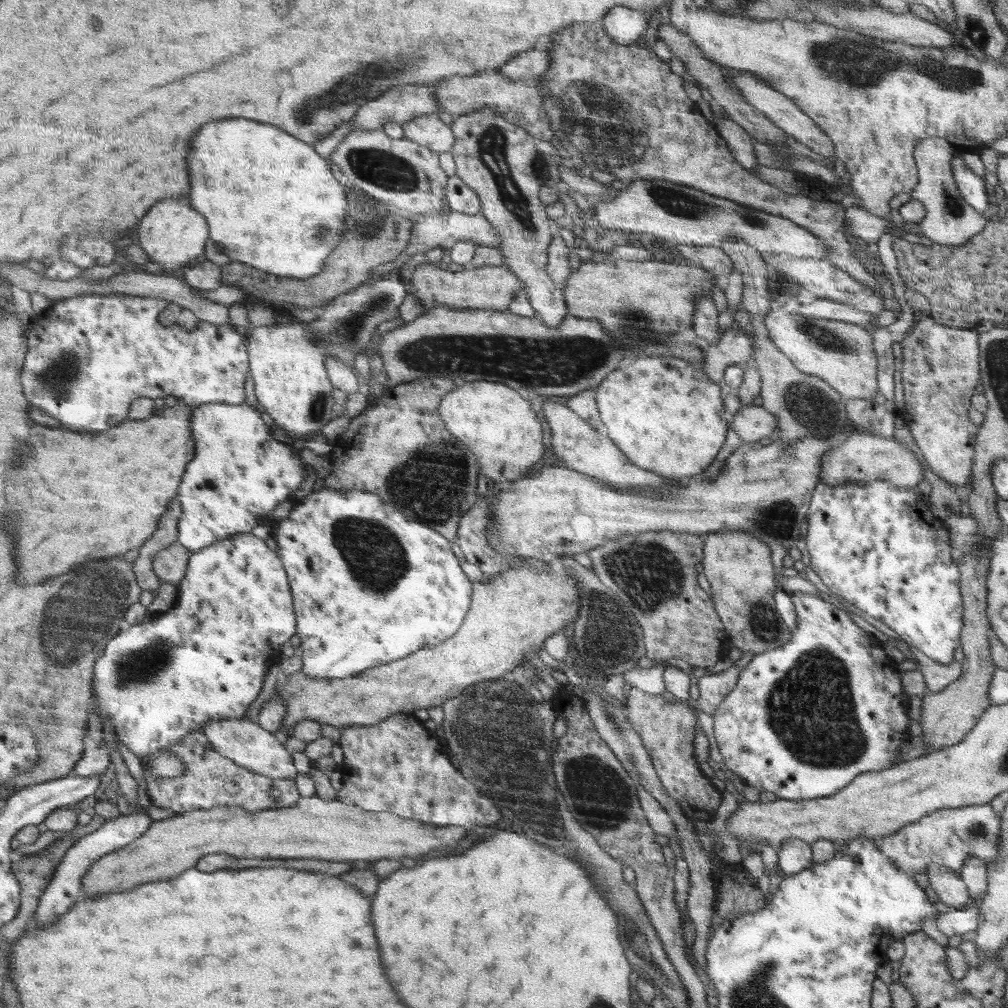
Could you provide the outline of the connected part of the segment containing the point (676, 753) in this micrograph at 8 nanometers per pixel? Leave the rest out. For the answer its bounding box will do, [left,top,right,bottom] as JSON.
[626,687,722,821]

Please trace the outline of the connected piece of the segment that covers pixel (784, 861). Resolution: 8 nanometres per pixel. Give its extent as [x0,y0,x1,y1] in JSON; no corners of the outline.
[778,839,813,876]

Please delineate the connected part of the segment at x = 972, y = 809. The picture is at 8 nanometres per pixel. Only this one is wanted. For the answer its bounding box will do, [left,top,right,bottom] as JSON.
[878,804,1002,873]

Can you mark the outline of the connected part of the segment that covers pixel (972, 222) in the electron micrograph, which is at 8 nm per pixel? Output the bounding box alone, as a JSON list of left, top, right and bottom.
[910,137,986,247]

